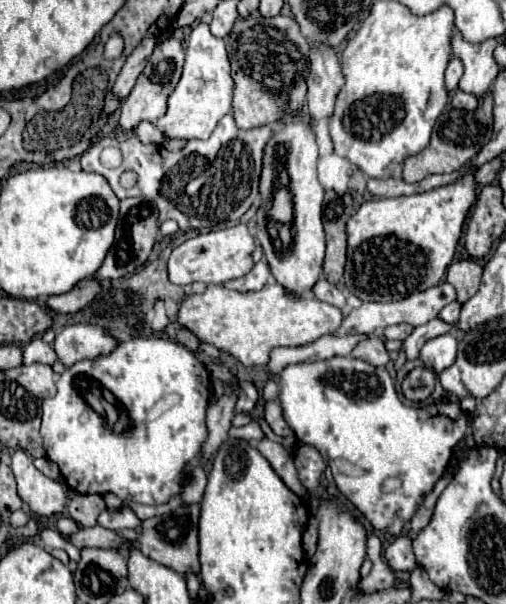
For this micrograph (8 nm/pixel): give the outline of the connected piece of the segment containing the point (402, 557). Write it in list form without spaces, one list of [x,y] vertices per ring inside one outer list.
[[[407,536],[395,538],[395,542],[385,550],[385,560],[397,572],[411,572],[417,566],[411,548],[411,538]]]

